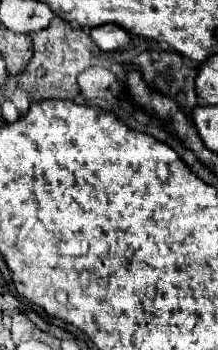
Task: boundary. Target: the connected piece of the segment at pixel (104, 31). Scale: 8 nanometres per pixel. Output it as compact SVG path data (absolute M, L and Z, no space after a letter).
M103 24L99 28L93 28L89 36L101 50L117 50L129 42L129 34L115 24Z

